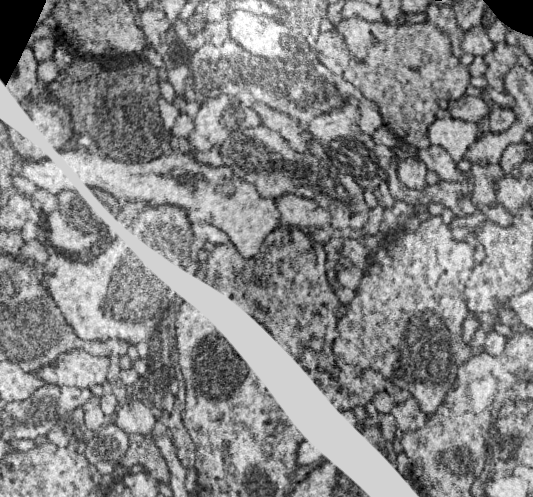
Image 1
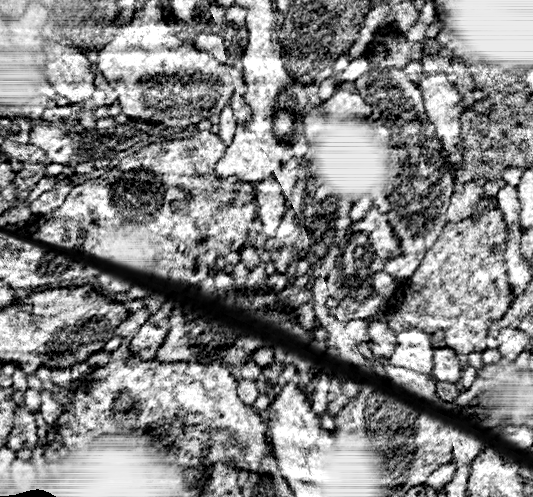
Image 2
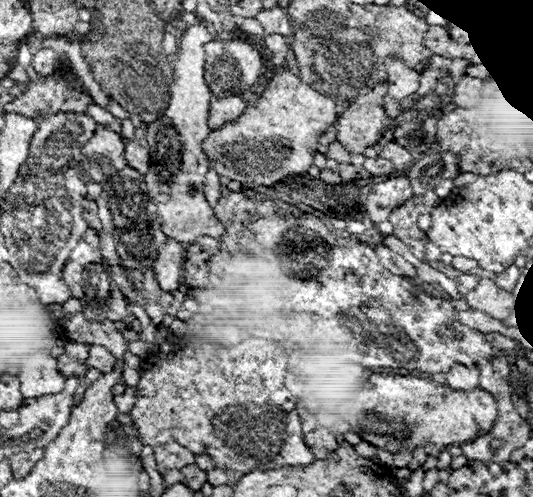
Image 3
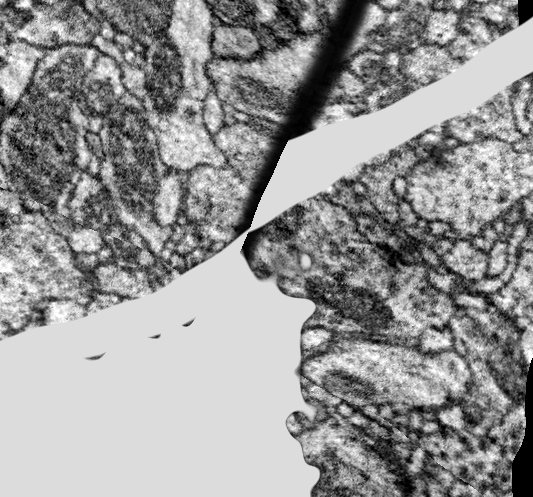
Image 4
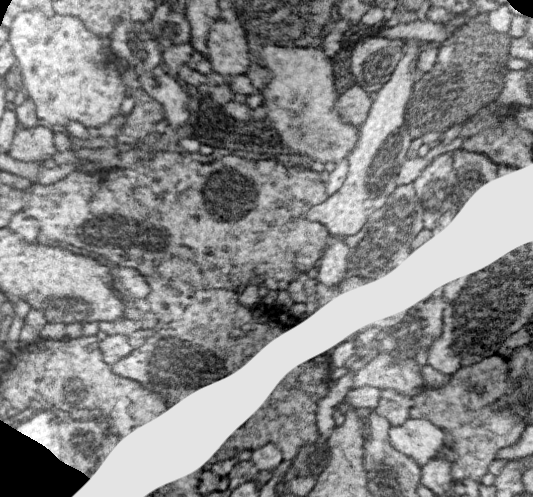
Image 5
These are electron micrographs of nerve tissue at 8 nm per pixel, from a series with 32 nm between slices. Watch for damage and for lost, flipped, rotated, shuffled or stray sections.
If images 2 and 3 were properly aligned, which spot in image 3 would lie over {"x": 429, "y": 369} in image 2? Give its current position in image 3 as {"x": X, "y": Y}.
{"x": 26, "y": 396}

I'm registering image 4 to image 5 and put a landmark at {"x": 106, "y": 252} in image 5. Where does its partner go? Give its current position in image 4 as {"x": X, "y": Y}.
{"x": 352, "y": 326}

